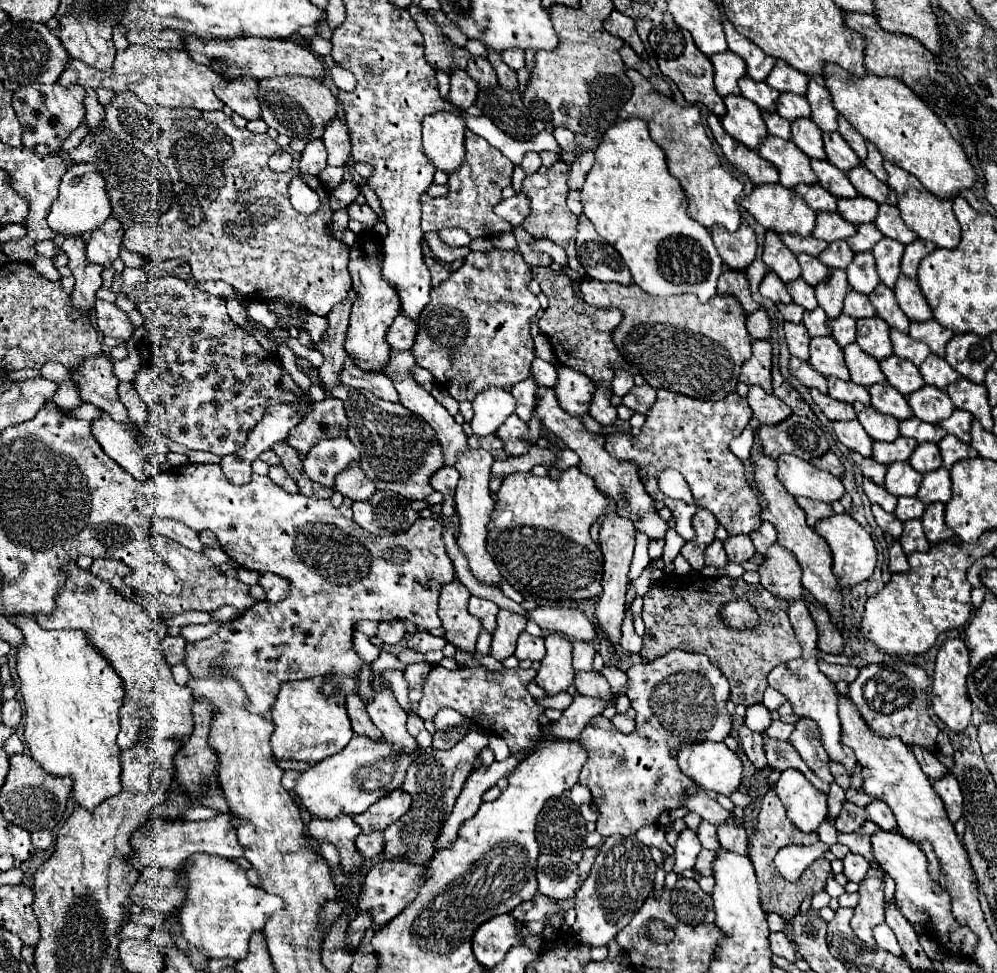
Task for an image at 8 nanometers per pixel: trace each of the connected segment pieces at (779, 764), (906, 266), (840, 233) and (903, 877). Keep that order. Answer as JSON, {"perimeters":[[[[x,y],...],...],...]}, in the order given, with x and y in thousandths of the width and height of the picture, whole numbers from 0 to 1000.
{"perimeters":[[[[765,755],[765,766],[767,766],[767,776],[769,776],[769,784],[773,790],[777,792],[787,792],[787,790],[799,790],[803,792],[811,805],[815,805],[815,809],[829,816],[832,806],[827,805],[803,780],[801,774],[797,772],[797,768],[791,762],[781,762],[781,760],[773,760],[769,755]]],[[[918,246],[916,250],[912,250],[908,254],[906,266],[904,266],[904,281],[918,287],[920,285],[920,274],[924,270],[924,266],[928,262],[932,262],[938,256],[938,250],[934,248],[926,248],[926,246]]],[[[821,217],[819,219],[819,231],[815,235],[815,244],[825,246],[829,250],[838,246],[852,246],[858,242],[858,231],[848,227],[842,219],[831,219],[831,217]]],[[[880,854],[874,860],[874,866],[876,866],[876,879],[878,879],[880,887],[900,908],[898,926],[902,930],[904,940],[912,949],[924,951],[948,979],[974,984],[974,977],[980,971],[980,963],[978,963],[978,959],[974,955],[964,953],[958,947],[958,942],[954,940],[952,918],[946,916],[944,910],[932,901],[930,883],[928,883],[926,873],[920,866],[916,866],[910,860],[906,860],[904,856],[894,856],[894,854]]]]}

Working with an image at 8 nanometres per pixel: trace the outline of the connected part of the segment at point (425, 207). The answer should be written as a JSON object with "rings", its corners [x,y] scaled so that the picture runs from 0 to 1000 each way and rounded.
{"rings":[[[472,135],[466,137],[466,155],[468,163],[464,165],[464,172],[456,180],[450,180],[450,202],[422,202],[422,235],[440,237],[444,233],[460,233],[466,235],[472,244],[496,244],[498,239],[513,237],[515,233],[507,225],[501,225],[494,219],[494,213],[503,207],[503,196],[513,190],[515,168]]]}

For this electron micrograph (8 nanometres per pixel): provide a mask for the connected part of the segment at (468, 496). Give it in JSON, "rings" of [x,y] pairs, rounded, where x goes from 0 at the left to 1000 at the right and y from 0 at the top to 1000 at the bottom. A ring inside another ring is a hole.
{"rings":[[[470,461],[468,466],[460,468],[460,476],[456,478],[456,482],[458,482],[460,488],[462,488],[460,498],[458,498],[458,507],[456,507],[458,529],[460,529],[458,558],[460,558],[460,564],[464,566],[464,570],[468,572],[468,579],[470,579],[472,589],[474,589],[482,599],[486,599],[486,601],[501,601],[501,599],[503,599],[503,589],[501,589],[496,577],[492,575],[492,570],[488,570],[488,564],[486,564],[488,538],[490,538],[492,521],[494,521],[494,513],[490,511],[492,476],[494,476],[492,466],[490,466],[490,464],[484,464],[484,461]]]}

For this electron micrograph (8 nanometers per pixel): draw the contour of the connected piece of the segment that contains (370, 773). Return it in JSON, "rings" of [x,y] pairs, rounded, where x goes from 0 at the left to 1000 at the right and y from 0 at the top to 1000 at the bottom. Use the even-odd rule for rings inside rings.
{"rings":[[[354,755],[344,772],[312,786],[308,792],[302,792],[296,803],[296,819],[310,838],[326,844],[332,844],[338,838],[358,838],[368,834],[370,827],[386,819],[390,813],[400,811],[404,807],[406,792],[416,778],[418,774],[412,776],[412,780],[400,780],[400,776],[396,776],[384,760],[374,762]]]}

